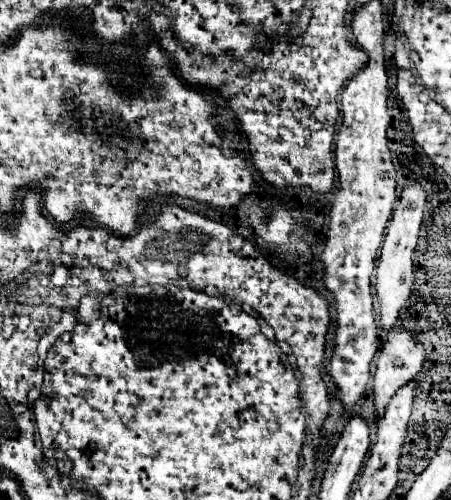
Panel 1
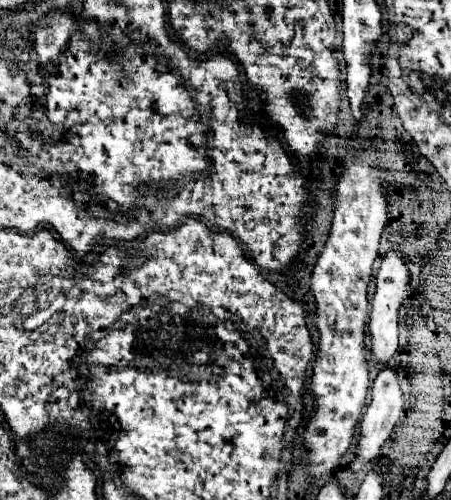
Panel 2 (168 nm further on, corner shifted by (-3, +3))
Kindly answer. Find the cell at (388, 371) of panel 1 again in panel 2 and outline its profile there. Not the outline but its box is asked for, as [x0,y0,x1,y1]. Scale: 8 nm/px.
[352,367,404,471]

